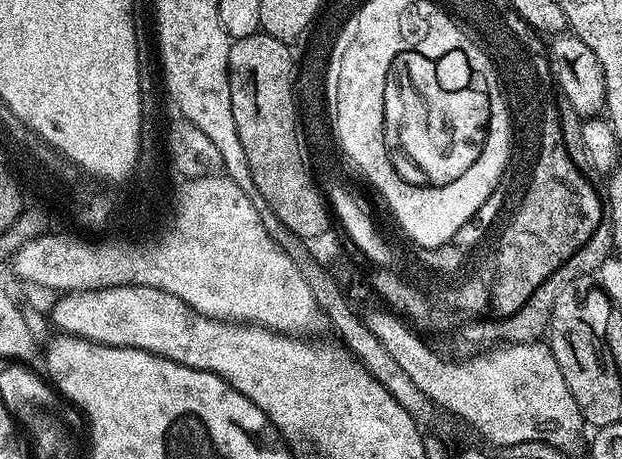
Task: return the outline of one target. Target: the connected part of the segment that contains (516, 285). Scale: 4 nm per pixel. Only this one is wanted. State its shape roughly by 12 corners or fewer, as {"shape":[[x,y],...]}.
{"shape":[[538,164],[509,217],[498,318],[516,314],[604,222],[575,164]]}

